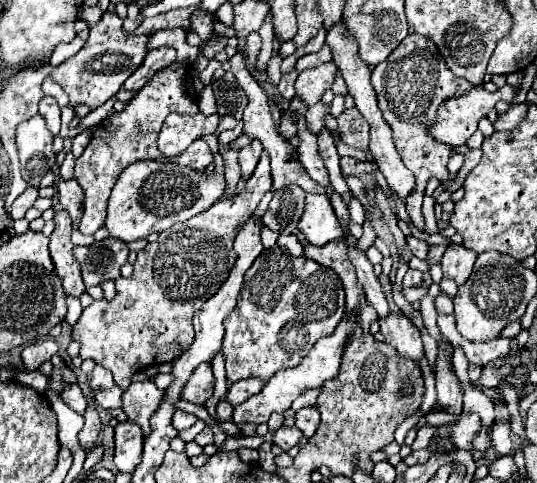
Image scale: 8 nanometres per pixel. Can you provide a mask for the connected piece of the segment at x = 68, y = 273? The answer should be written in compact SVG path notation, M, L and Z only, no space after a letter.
M58 211L56 217L56 229L50 235L50 257L52 263L56 267L58 277L62 279L62 287L64 293L70 297L80 297L86 293L82 275L80 275L80 265L76 261L76 257L72 255L72 241L70 241L70 233L72 233L72 225L70 225L70 217L68 211Z

